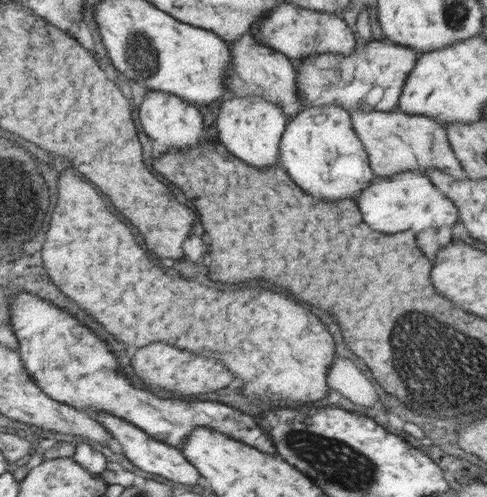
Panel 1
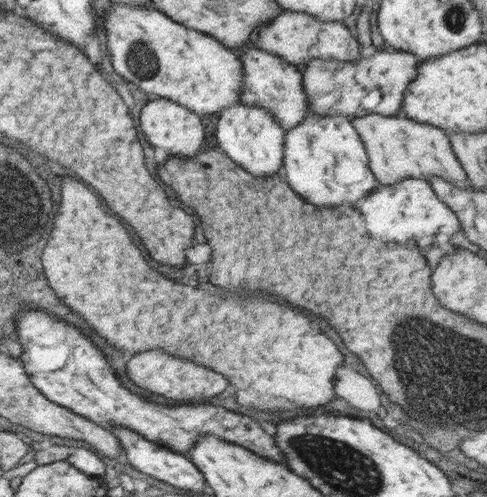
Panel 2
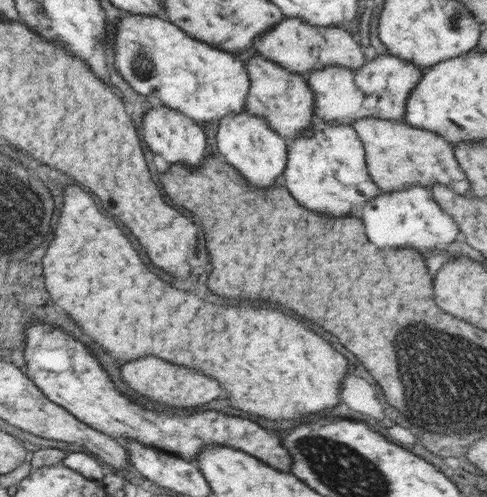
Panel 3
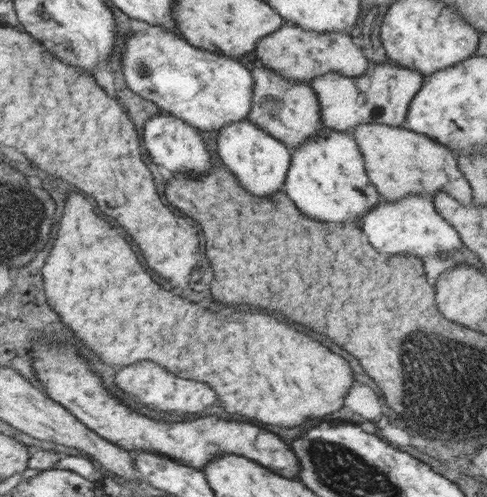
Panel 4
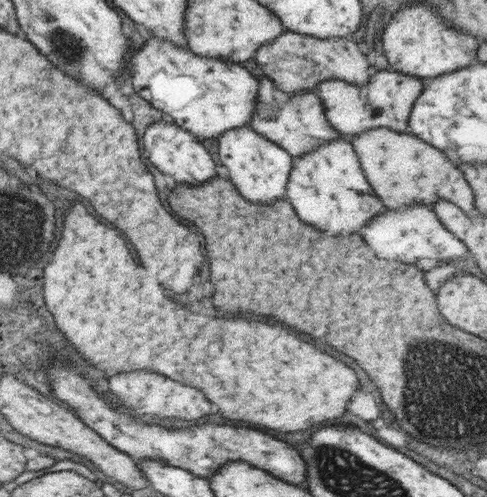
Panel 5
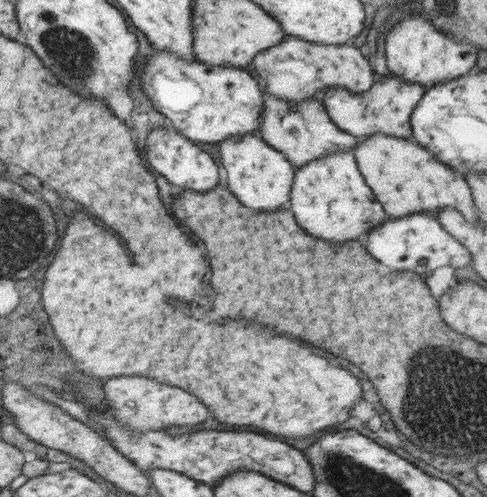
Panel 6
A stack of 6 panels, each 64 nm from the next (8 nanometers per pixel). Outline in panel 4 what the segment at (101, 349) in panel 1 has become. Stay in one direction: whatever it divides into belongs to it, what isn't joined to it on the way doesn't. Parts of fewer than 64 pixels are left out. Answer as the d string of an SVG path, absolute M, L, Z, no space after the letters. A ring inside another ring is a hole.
M49 342L35 344L33 352L29 354L31 358L31 368L45 388L45 394L65 406L75 418L79 418L87 428L91 428L95 434L103 436L111 444L117 444L119 448L133 452L143 450L149 454L159 454L167 456L173 462L179 462L183 466L191 466L199 472L215 460L219 454L237 454L237 456L247 456L249 460L255 460L257 464L263 464L263 468L271 468L271 472L287 478L297 478L299 472L299 462L295 454L275 436L269 434L257 426L251 424L241 424L241 422L225 422L215 416L191 420L191 422L177 422L177 424L167 424L167 422L157 422L149 420L141 414L131 412L129 408L121 406L119 400L115 400L109 390L105 390L101 378L93 374L85 360L79 356L77 348L71 346L57 346Z

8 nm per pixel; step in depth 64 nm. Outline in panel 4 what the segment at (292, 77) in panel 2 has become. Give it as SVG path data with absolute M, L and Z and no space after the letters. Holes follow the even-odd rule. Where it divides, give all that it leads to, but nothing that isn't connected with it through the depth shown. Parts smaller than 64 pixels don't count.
M255 64L251 72L255 80L255 90L253 90L253 104L251 112L247 114L247 120L251 124L257 124L263 132L271 134L275 140L283 142L289 150L303 146L311 138L317 138L323 134L325 124L319 116L319 100L317 94L309 84L303 82L287 82L279 74L267 70L263 64Z

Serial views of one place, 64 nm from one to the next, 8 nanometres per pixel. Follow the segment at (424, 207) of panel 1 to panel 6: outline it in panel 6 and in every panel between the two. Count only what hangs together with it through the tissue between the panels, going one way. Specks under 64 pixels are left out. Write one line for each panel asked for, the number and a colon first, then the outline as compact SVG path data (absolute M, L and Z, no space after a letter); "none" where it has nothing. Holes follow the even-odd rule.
2: M403 180L401 184L393 186L379 186L375 190L375 196L367 196L367 200L359 200L359 204L353 204L363 220L367 220L367 232L371 232L373 238L379 238L379 242L403 242L403 240L419 240L423 236L433 236L433 234L455 234L459 230L457 216L455 212L443 204L437 196L435 190L429 186L429 180Z
3: M411 186L391 194L379 194L379 200L371 200L371 204L363 208L361 220L363 228L367 228L367 238L375 246L415 248L417 252L429 252L437 248L437 244L451 244L457 236L455 220L439 208L433 194L425 186Z
4: M409 194L405 198L391 200L391 202L397 202L397 204L379 204L379 208L373 208L371 212L367 212L367 220L363 220L361 224L367 240L375 244L375 250L385 254L413 254L417 258L427 254L433 254L433 256L439 254L443 258L443 252L461 248L461 242L459 242L461 238L457 238L459 232L455 232L455 228L447 220L443 220L443 216L439 216L439 212L435 210L433 198Z
5: M411 204L393 212L383 212L383 216L375 216L375 220L367 224L365 240L367 244L371 244L375 256L405 264L413 264L423 258L431 258L439 264L449 264L449 260L459 260L467 254L463 242L457 240L457 236L453 236L439 222L437 214L433 212L433 206L429 204Z
6: M415 212L403 218L395 218L399 222L387 222L383 224L383 228L375 228L375 232L371 232L371 236L367 236L367 252L371 252L371 256L375 256L375 260L379 260L381 264L401 272L401 270L409 270L409 272L433 272L435 268L441 266L451 266L453 270L457 268L465 268L471 264L467 248L461 246L459 240L455 240L451 234L447 234L447 230L435 220L435 214L429 212ZM419 262L425 262L423 268L419 268Z

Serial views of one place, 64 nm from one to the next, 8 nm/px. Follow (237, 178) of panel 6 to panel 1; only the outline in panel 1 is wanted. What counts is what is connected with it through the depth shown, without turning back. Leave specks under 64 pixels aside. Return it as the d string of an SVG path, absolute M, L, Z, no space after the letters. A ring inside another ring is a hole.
M235 96L225 100L217 112L217 138L233 154L253 168L271 166L277 160L277 150L281 150L281 132L287 128L287 118L283 110L271 104L263 96Z

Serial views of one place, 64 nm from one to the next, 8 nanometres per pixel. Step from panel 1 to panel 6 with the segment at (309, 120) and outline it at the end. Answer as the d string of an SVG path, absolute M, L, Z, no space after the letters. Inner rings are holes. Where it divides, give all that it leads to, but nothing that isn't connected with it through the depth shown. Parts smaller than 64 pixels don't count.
M337 150L309 162L303 168L295 168L289 210L293 212L297 226L315 238L333 244L357 240L385 220L385 210L381 208L383 206L373 198L371 188L365 186L351 150Z

